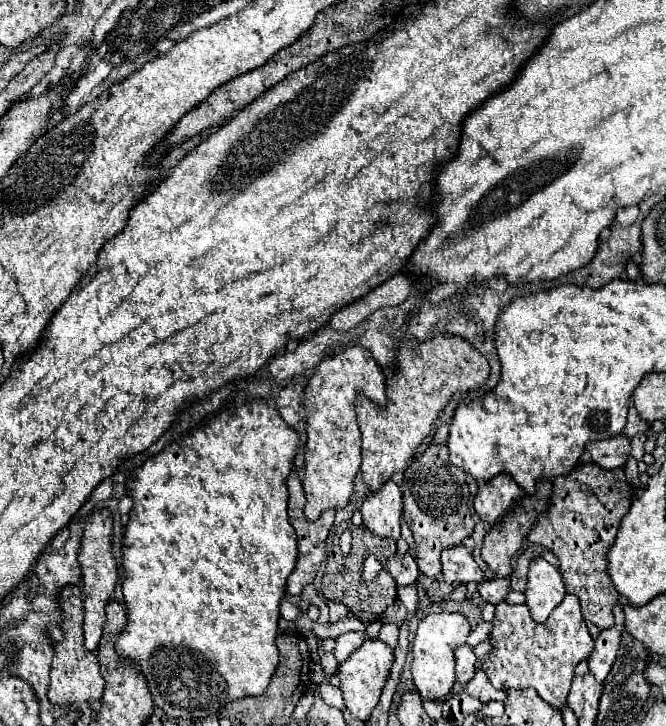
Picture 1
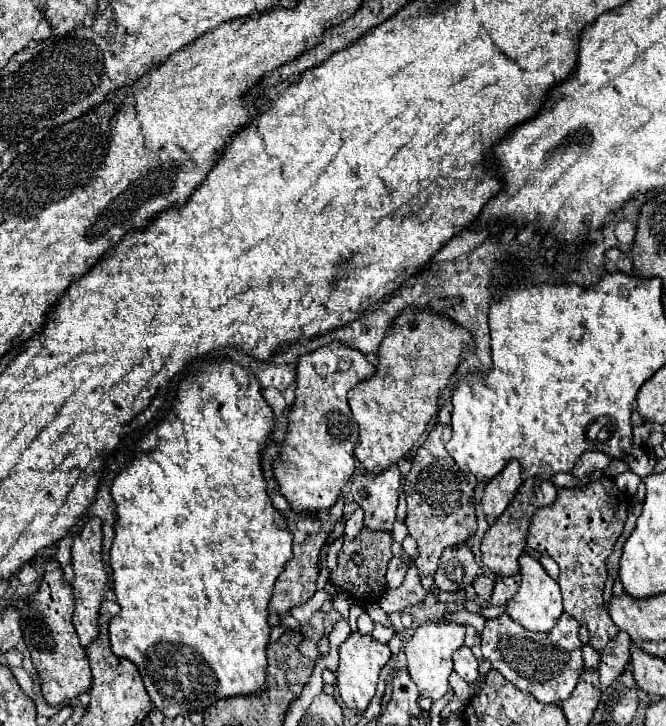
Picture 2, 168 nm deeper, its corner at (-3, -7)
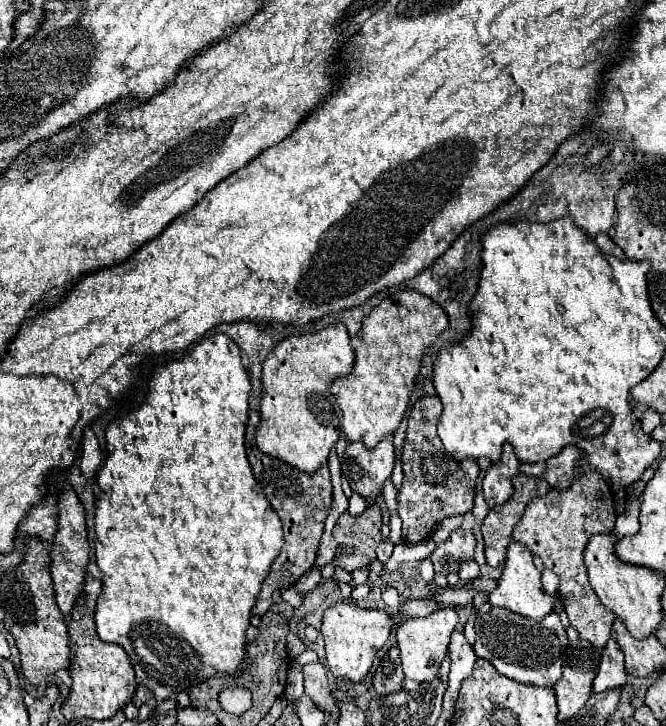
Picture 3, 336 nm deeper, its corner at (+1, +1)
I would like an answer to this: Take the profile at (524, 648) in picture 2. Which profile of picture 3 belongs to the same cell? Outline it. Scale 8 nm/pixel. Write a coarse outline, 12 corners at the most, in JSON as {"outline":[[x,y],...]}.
{"outline":[[491,608],[475,652],[529,686],[561,678],[569,646],[557,612],[541,622]]}

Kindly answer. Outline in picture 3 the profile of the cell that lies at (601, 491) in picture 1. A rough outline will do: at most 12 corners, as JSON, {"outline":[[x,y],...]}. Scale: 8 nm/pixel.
{"outline":[[597,470],[533,500],[513,538],[559,576],[579,636],[597,648],[615,614],[587,580],[591,536],[615,526]]}

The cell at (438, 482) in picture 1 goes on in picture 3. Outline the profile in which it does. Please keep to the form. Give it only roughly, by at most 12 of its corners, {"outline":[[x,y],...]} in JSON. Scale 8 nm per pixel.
{"outline":[[443,406],[411,410],[397,494],[403,540],[473,510],[475,460],[445,452]]}

